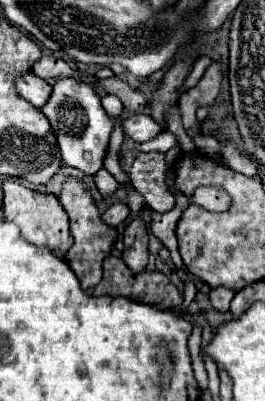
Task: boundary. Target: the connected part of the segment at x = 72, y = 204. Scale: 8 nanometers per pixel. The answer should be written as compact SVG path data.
M68 179L58 199L70 217L70 233L74 237L74 245L70 247L64 259L70 265L70 269L76 273L76 277L80 279L82 289L92 289L102 279L102 263L110 255L112 243L116 241L116 229L112 229L110 225L102 221L92 195L84 189L84 185L78 179Z

